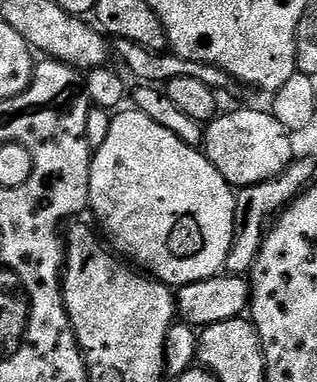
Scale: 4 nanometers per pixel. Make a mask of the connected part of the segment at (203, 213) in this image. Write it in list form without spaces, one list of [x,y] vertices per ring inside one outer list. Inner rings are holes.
[[[135,107],[129,108],[129,113],[124,112],[113,116],[106,143],[94,150],[92,158],[88,203],[90,213],[100,220],[102,233],[104,228],[103,236],[121,258],[169,287],[189,285],[217,276],[224,269],[236,230],[236,193],[233,186],[218,175],[200,149],[182,143],[178,135],[166,131],[166,127],[158,127],[154,119],[142,115]]]

